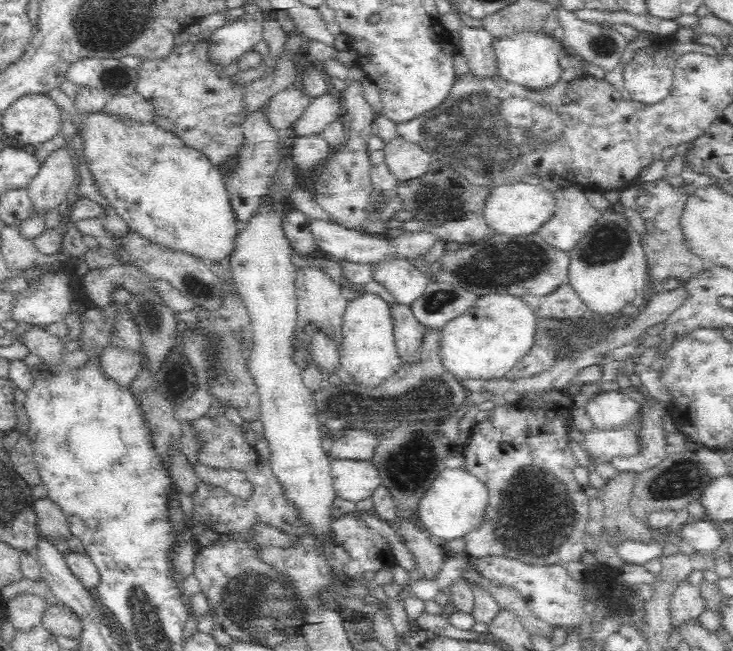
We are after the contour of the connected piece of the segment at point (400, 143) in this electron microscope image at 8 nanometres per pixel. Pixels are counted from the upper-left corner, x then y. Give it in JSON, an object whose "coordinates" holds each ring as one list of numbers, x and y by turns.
{"coordinates":[[398,136,386,142,385,163,399,181,414,180,429,173,431,154,420,145]]}

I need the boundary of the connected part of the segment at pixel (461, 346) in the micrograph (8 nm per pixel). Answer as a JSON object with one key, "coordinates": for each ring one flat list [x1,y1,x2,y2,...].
{"coordinates":[[500,293,480,296,466,314,449,320,439,330,436,356,445,374,458,380,500,381,532,349,537,319,520,297]]}

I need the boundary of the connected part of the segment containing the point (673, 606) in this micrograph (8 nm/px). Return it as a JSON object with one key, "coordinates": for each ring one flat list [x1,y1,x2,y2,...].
{"coordinates":[[688,577,681,581,673,592,670,600,671,622,684,622,689,619,698,619,706,610,704,597,694,579]]}

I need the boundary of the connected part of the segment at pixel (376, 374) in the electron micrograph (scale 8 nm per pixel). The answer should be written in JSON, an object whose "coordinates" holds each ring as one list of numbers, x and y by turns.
{"coordinates":[[362,292,353,300,347,301,344,318,341,363,345,370,356,378,358,384,376,387,401,369,393,310,386,299]]}

